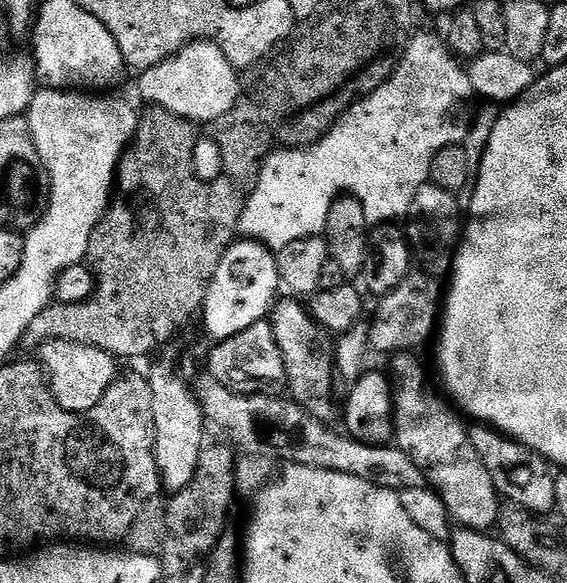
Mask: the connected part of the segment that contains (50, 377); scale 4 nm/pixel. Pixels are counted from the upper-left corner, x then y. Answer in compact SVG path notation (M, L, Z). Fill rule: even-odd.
M67 340L44 342L39 347L39 365L45 372L49 391L53 399L67 412L82 414L85 410L95 408L99 400L103 400L103 392L119 377L118 359L99 348L91 348L87 344L75 344Z

